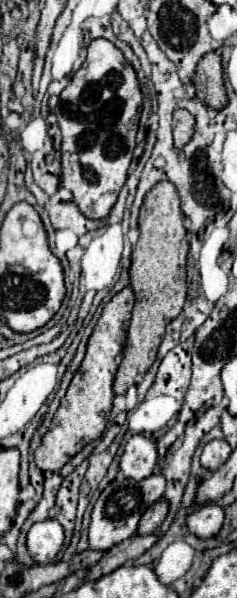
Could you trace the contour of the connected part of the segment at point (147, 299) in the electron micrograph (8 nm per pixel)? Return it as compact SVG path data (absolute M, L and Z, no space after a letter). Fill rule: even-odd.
M161 180L147 192L141 212L139 212L139 240L133 246L131 268L129 268L129 280L131 280L131 288L135 292L135 306L131 312L127 342L123 348L123 360L119 364L119 370L117 370L115 382L113 382L115 394L125 394L125 390L129 386L137 384L139 376L151 368L151 364L155 362L161 338L165 334L165 326L181 312L181 308L185 304L185 294L187 294L187 278L185 278L187 254L189 254L189 240L187 240L187 232L183 226L183 214L179 208L179 194L169 180Z

